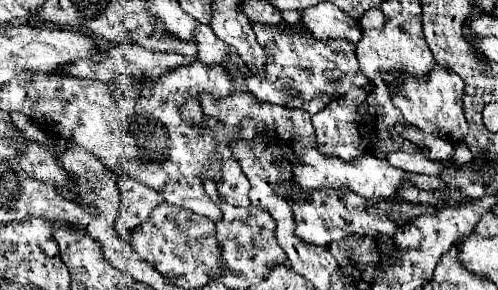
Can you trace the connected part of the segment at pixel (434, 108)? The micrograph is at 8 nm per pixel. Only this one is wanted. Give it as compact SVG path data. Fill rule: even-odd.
M435 67L429 75L429 79L413 79L411 75L399 75L399 73L383 73L383 77L397 87L397 95L393 97L393 103L401 109L403 117L413 123L415 127L419 127L421 131L439 135L441 139L449 139L451 143L461 143L463 137L467 135L467 121L463 115L463 89L465 83L463 79L445 69L445 67ZM403 83L403 85L401 85Z

